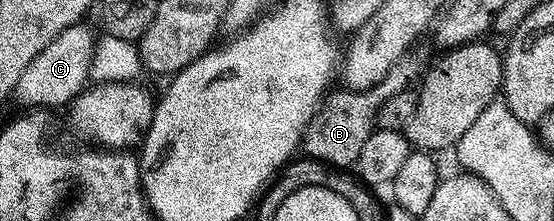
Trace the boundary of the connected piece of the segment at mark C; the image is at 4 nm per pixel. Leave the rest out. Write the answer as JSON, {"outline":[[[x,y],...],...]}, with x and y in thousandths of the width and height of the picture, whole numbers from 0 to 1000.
{"outline":[[[155,100],[123,118],[123,136],[101,154],[101,172],[94,172],[94,190],[87,190],[87,208],[79,208],[79,226],[72,226],[72,244],[65,244],[58,281],[51,281],[43,335],[36,335],[36,371],[29,403],[31,448],[36,443],[43,466],[54,471],[47,480],[63,480],[72,498],[128,475],[162,362],[171,195],[173,158],[170,163],[168,136]]]}

